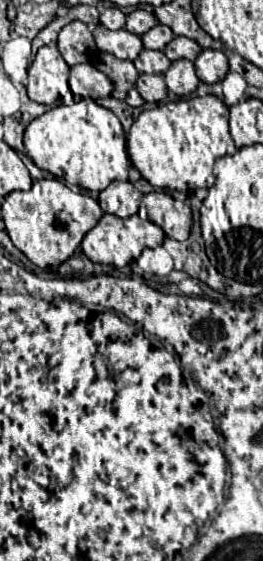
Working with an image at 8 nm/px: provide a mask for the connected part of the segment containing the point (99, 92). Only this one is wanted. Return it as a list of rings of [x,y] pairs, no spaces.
[[[90,63],[70,68],[69,86],[74,95],[82,98],[106,98],[112,92],[112,82]]]

